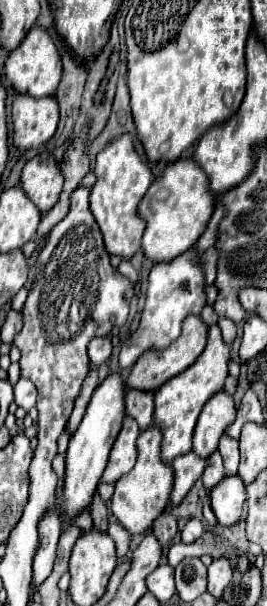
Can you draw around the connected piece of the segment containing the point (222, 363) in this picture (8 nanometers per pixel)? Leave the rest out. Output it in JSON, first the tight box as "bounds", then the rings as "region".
{"bounds":[154,325,230,463],"region":[[[212,325],[208,331],[210,339],[204,349],[204,353],[198,357],[196,365],[190,365],[184,373],[172,377],[172,381],[166,381],[156,391],[156,411],[154,411],[154,423],[162,429],[162,459],[170,463],[174,457],[184,455],[192,449],[192,433],[198,421],[200,411],[208,403],[212,395],[216,395],[228,377],[228,361],[230,357],[230,345],[224,341],[222,331],[218,325]]]}

